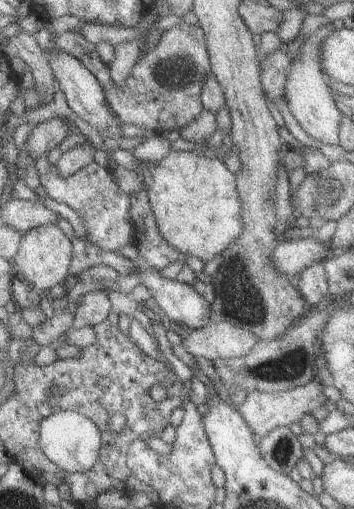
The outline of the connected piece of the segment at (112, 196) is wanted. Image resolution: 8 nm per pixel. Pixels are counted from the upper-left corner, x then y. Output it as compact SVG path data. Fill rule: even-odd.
M44 155L37 159L40 185L47 197L71 208L81 220L86 240L105 251L120 252L127 244L133 243L134 227L130 214L130 196L124 194L112 180L106 168L95 162L81 168L72 176L61 177Z

